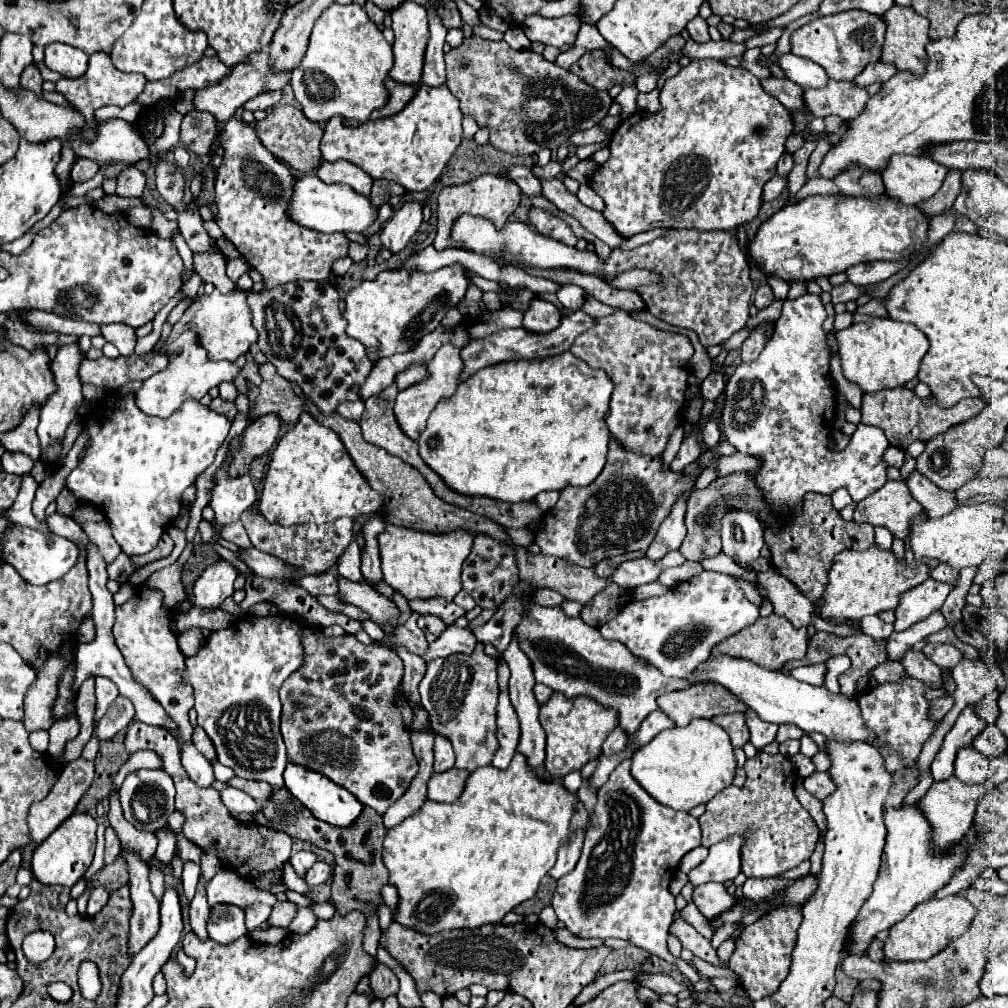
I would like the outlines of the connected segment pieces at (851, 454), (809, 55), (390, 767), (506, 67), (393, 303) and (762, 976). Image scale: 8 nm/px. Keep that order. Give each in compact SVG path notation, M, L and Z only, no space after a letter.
M806 293L798 299L786 299L782 315L774 323L774 333L768 339L760 357L752 363L738 365L726 387L726 405L722 417L728 443L734 445L740 453L758 455L762 459L762 469L752 475L764 491L768 511L776 515L786 515L790 509L800 509L802 495L808 491L832 495L838 487L846 487L852 499L858 503L888 481L888 465L882 461L884 449L888 447L888 439L878 427L858 423L858 429L844 451L834 453L828 449L828 435L832 431L836 415L838 391L830 377L830 349L826 343L826 331L822 327L824 319L826 311L820 295Z
M852 9L852 11L828 15L828 17L818 17L816 21L794 31L792 53L824 67L830 79L854 81L854 77L860 75L866 65L880 61L884 33L886 33L886 23L882 17Z
M304 625L304 649L308 651L304 667L280 687L288 759L328 775L382 815L418 773L408 731L402 729L392 703L404 665L396 651L362 645L354 635L320 639L320 629L310 625Z
M464 39L462 45L446 53L446 73L446 83L460 99L462 113L490 131L494 149L510 155L534 155L544 147L556 151L568 141L568 135L604 119L612 103L606 91L596 91L532 49L512 49L504 39Z
M460 263L430 273L416 269L408 271L404 267L380 271L376 279L364 281L348 293L344 311L344 319L348 321L346 331L350 337L366 345L372 361L408 351L422 335L434 331L450 309L458 307L470 285L472 281L468 277L468 269Z
M780 907L748 925L736 939L736 949L730 957L730 969L742 977L742 987L752 1001L772 995L786 979L792 961L792 949L796 943L796 931L802 923L800 907Z

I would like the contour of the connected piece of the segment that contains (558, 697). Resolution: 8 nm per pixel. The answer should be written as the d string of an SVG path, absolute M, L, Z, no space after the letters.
M552 693L550 701L540 707L540 723L546 731L546 761L544 767L552 777L564 777L582 769L590 759L600 757L604 739L616 729L618 719L612 709L602 709L590 697L578 695L566 699L562 693Z

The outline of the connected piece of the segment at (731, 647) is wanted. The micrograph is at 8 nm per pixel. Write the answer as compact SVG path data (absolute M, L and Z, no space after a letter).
M772 613L768 617L758 617L756 623L752 623L752 627L744 627L744 631L738 631L738 635L732 635L732 637L724 639L722 643L718 643L714 647L714 655L726 653L732 657L742 657L742 659L754 661L760 667L778 671L784 667L786 661L802 659L806 655L806 645L808 645L806 627L796 629L786 617Z

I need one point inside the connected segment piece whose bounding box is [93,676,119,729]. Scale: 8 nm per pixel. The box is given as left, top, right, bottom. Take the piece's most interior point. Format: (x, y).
(106, 691)

